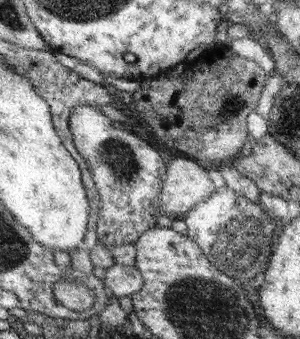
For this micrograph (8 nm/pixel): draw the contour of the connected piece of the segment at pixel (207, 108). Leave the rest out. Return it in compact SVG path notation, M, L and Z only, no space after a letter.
M212 47L203 52L195 63L189 63L180 73L168 78L152 77L141 80L139 89L133 93L134 104L141 122L167 146L188 152L194 160L207 165L224 165L240 156L248 136L248 114L259 109L267 72L254 60L243 58L228 48Z

